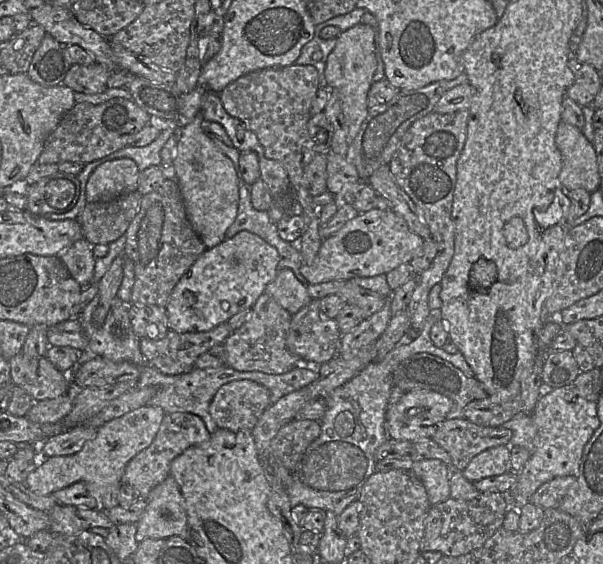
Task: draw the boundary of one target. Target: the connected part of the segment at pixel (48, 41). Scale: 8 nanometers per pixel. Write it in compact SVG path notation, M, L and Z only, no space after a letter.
M46 34L26 73L34 82L52 87L63 83L70 66L65 57L64 45Z

